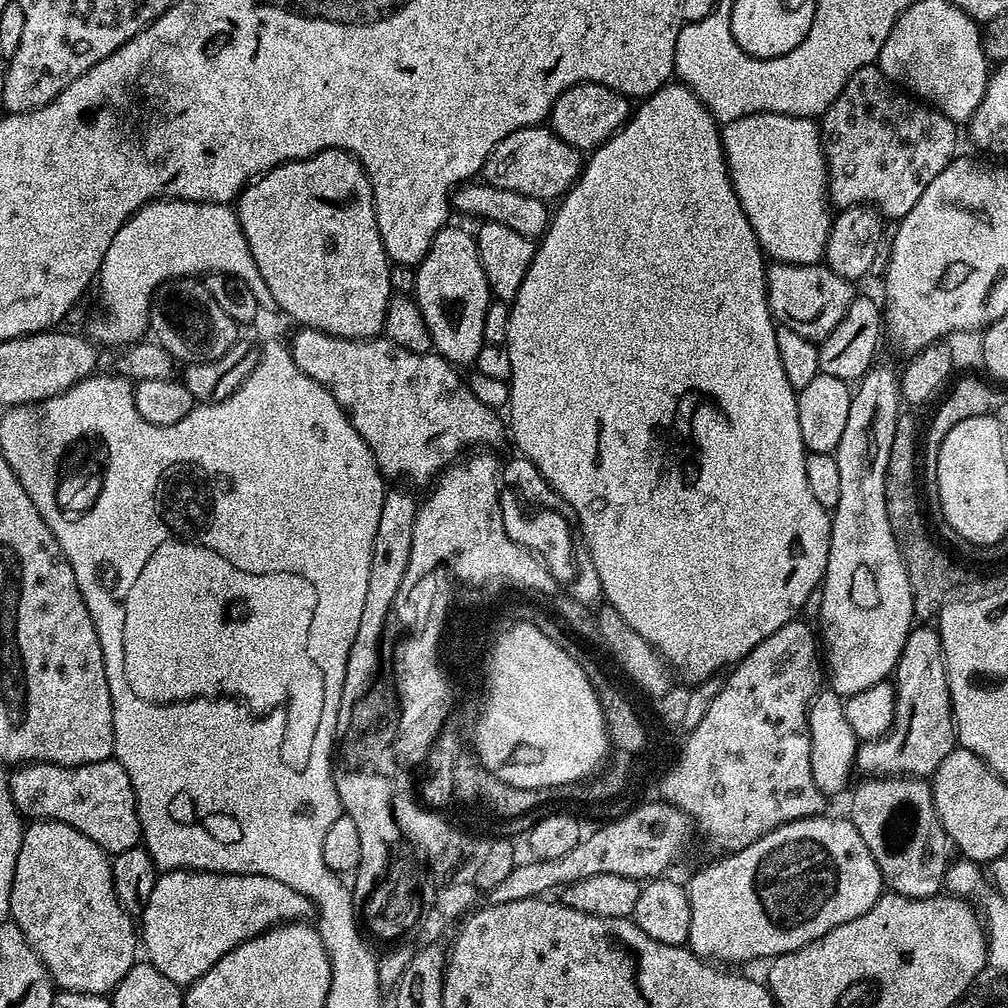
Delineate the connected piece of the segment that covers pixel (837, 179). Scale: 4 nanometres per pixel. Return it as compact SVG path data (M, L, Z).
M876 66L852 75L818 123L828 164L829 201L840 210L871 206L892 222L914 210L922 190L957 155L954 121L905 94Z

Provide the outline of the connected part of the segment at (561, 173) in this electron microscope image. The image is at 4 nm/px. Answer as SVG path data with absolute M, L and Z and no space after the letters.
M533 126L511 132L490 153L482 169L485 183L518 194L530 194L545 202L563 197L582 171L581 153L562 142L548 126Z

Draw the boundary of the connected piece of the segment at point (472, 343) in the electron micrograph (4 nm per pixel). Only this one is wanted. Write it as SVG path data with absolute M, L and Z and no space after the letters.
M452 227L441 228L416 268L414 299L430 330L433 349L453 366L472 366L478 358L478 350L482 350L485 343L482 325L486 323L490 293L478 258L475 235L464 228Z

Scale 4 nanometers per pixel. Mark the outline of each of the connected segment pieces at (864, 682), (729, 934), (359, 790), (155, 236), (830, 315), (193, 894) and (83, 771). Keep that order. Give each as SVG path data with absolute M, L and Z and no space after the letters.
M874 366L855 385L846 430L842 430L842 442L838 442L834 453L842 481L842 498L838 498L838 506L831 513L832 537L821 587L818 632L826 653L827 687L842 698L885 683L895 673L902 646L906 646L906 638L914 627L908 571L886 514L886 466L890 462L890 446L894 446L894 430L902 415L900 377L897 369L880 367Z
M828 815L805 816L802 820L781 824L748 848L716 858L709 868L687 881L690 898L687 947L709 962L725 960L728 963L725 965L740 966L736 964L756 960L759 956L775 958L798 950L814 942L814 938L822 938L822 934L834 930L834 926L842 926L842 922L866 914L885 891L884 878L851 821L848 818L835 820Z
M350 770L337 771L334 779L340 807L343 815L349 816L354 821L354 827L358 829L360 837L362 858L358 858L358 866L351 881L350 891L352 899L361 902L376 888L376 883L384 876L388 868L388 859L392 856L392 843L401 839L398 834L398 826L394 825L389 816L388 786L379 779L369 779L367 776L355 775Z
M161 198L145 204L125 222L118 234L114 234L114 242L110 242L110 250L106 250L106 258L98 273L98 285L104 291L108 317L97 322L97 330L108 340L139 341L149 327L148 307L161 284L177 278L196 278L209 272L225 272L237 276L250 286L250 290L258 294L267 293L268 287L258 270L258 262L254 262L254 254L250 254L240 219L229 205L195 204L189 200L171 198Z
M772 262L766 268L768 274L768 308L772 312L772 319L777 325L795 330L797 334L802 334L802 338L813 342L825 340L842 322L850 302L854 299L853 281L842 278L834 274L823 263L819 264L781 264Z
M175 868L173 872L161 871L156 877L154 890L150 890L150 902L138 916L138 932L142 937L142 952L147 963L153 964L170 982L187 986L193 984L218 958L230 954L242 942L261 936L281 922L304 922L314 912L314 905L306 894L290 890L274 878L262 874L226 874L225 872L194 872L187 868Z
M115 758L80 764L77 768L33 762L17 767L9 775L8 785L21 817L57 820L66 826L74 826L74 830L86 834L86 838L109 854L125 852L141 843L134 790L126 770Z

